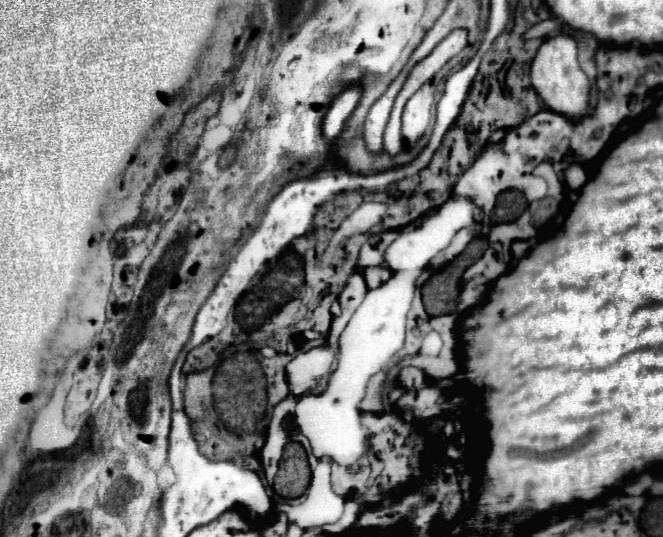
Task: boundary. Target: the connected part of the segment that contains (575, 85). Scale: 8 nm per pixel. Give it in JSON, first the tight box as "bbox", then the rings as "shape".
{"bbox":[530,33,590,121],"shape":[[[560,33],[556,37],[546,39],[542,43],[542,47],[538,49],[534,61],[532,61],[530,79],[532,79],[534,91],[538,93],[538,97],[542,99],[546,109],[556,111],[558,115],[564,115],[566,119],[572,119],[572,121],[588,115],[590,81],[588,81],[586,73],[580,69],[578,45],[576,45],[574,37],[570,37],[566,33]]]}

